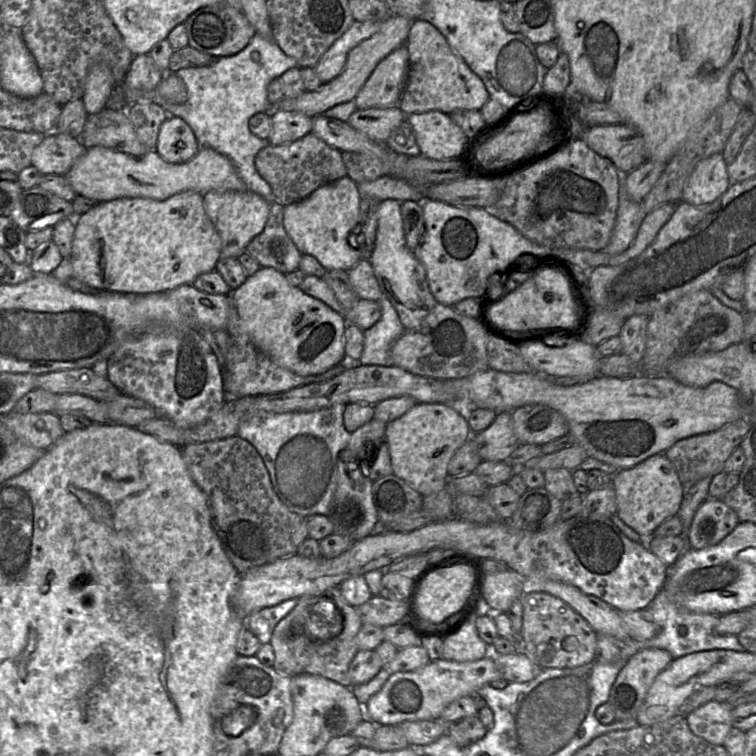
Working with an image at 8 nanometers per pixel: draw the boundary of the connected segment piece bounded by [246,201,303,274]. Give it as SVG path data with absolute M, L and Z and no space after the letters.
M275 201L263 231L247 245L246 252L253 256L261 267L271 267L287 274L299 268L302 253L298 250L283 225L284 206Z

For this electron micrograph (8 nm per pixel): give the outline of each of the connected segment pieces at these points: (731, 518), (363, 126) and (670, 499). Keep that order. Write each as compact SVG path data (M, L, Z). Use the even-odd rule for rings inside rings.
M707 498L697 509L689 528L689 544L700 550L720 543L740 520L721 499Z
M397 106L385 108L358 109L348 118L347 123L376 142L386 142L391 133L406 119Z
M657 453L637 465L620 469L613 476L616 495L616 514L644 539L653 536L656 528L667 519L678 515L684 486L672 462L664 453Z

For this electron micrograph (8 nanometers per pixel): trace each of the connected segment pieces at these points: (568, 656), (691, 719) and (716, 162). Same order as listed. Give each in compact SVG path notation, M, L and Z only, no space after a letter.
M544 592L522 596L524 652L541 669L574 668L597 659L598 634L562 599Z
M711 700L685 716L691 731L706 741L723 745L732 726L733 707Z
M721 153L701 160L689 176L681 201L694 206L710 204L730 187L728 164Z

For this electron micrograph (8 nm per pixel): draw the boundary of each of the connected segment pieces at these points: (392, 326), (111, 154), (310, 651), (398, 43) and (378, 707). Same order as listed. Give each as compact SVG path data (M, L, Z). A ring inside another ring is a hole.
M385 294L378 302L382 311L381 318L363 331L364 346L358 363L389 367L393 366L392 346L406 330Z
M93 146L76 160L65 178L78 195L98 202L137 197L165 200L183 191L204 194L211 190L248 190L232 161L208 146L200 146L198 153L184 163L168 163L154 150L133 156L103 146Z
M339 587L330 588L319 596L301 597L292 611L280 620L273 630L269 642L273 647L275 655L272 667L280 674L289 677L302 674L316 675L346 687L353 687L355 685L352 684L349 678L349 665L358 652L356 637L362 626L363 623L356 612L356 607L347 603ZM320 599L331 600L338 607L343 617L343 629L341 633L335 638L326 641L311 638L305 630L306 620L311 608Z
M391 14L382 22L378 32L362 41L348 53L345 66L335 79L323 84L316 91L305 91L296 98L283 98L279 103L273 105L273 109L299 112L314 118L318 115L322 115L326 110L338 104L354 100L379 62L406 44L414 20L416 19Z
M494 655L471 662L431 661L415 671L396 672L364 706L365 714L376 725L398 725L404 721L439 720L442 711L454 700L474 696L477 690L492 681L503 679Z

